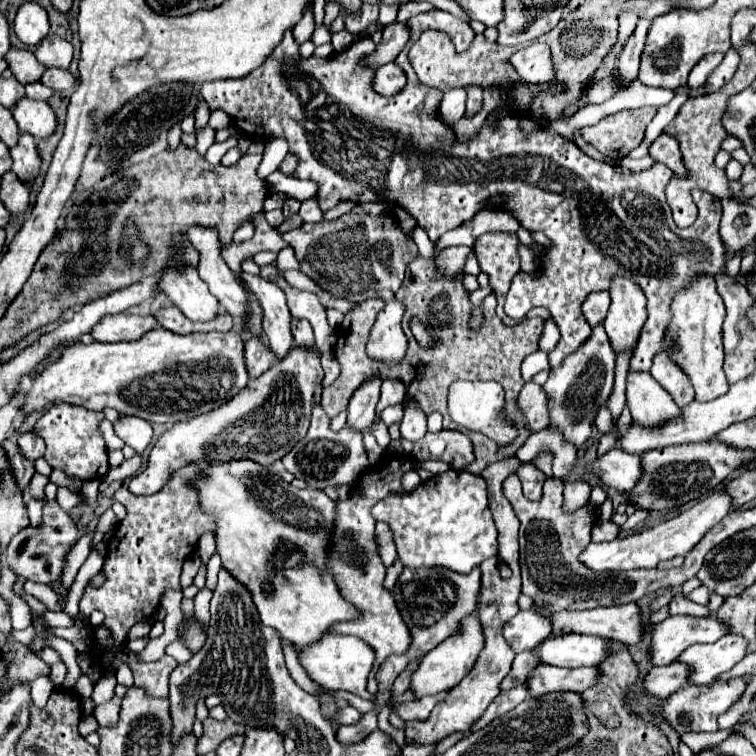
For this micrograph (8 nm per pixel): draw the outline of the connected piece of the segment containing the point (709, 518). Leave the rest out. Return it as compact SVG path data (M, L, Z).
M722 491L712 493L710 497L698 501L692 509L680 513L678 517L664 521L656 525L654 529L644 529L640 533L628 535L624 539L614 539L610 543L590 543L584 553L580 555L580 561L596 571L628 571L628 569L654 569L660 561L674 559L678 555L686 557L696 543L706 535L708 529L712 529L722 517L726 517L730 511L730 497Z

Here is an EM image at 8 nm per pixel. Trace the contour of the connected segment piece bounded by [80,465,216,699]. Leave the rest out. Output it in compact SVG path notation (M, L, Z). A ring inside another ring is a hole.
M188 465L178 469L176 477L172 477L172 481L168 481L160 493L140 497L130 493L128 487L120 487L112 495L112 501L120 501L126 507L126 517L108 539L108 555L102 567L108 579L100 589L86 587L80 601L80 613L84 617L90 617L94 609L106 615L104 627L110 631L114 641L112 645L92 645L94 657L100 665L100 677L116 675L118 667L126 663L134 673L134 685L144 689L144 693L154 699L168 697L168 677L178 663L168 655L154 663L140 661L138 655L126 645L128 631L134 623L149 618L157 611L160 599L168 589L180 589L180 569L186 555L194 551L194 545L202 533L216 529L216 519L208 515L200 505L200 495L194 487L196 477L198 465Z

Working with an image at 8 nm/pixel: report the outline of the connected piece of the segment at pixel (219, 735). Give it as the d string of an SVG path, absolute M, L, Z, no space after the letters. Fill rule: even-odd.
M208 717L204 721L204 735L200 737L200 741L196 745L196 753L206 755L208 751L214 751L224 739L228 739L232 735L242 735L242 733L244 733L244 725L240 725L240 723L234 723L230 719L216 721L216 719Z

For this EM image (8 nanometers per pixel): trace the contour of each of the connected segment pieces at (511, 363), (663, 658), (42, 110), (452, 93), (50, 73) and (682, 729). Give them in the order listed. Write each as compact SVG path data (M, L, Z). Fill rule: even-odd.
M416 257L406 269L406 279L404 279L402 287L394 295L394 299L404 303L404 307L406 307L402 327L408 337L408 351L398 365L392 365L392 367L384 365L384 371L380 371L380 377L400 379L406 385L406 397L414 397L426 415L430 415L432 411L440 411L443 415L443 427L446 429L456 429L456 423L452 421L447 411L448 387L454 381L466 379L466 377L468 377L468 381L498 381L506 393L504 416L514 423L514 427L518 429L518 437L510 445L498 445L482 433L470 433L468 439L474 445L476 459L472 461L472 465L466 467L466 471L480 475L480 471L486 465L490 465L492 461L514 455L518 449L518 441L526 441L526 431L522 427L524 421L516 409L514 399L516 399L516 393L520 393L520 389L524 385L524 381L520 377L520 363L524 361L526 355L538 351L538 341L544 331L544 319L524 319L516 325L504 325L496 315L496 295L490 293L484 299L482 329L478 333L472 333L468 329L470 301L468 301L466 289L462 287L460 281L456 281L456 285L452 285L450 281L444 281L444 277L436 277L436 267L432 265L432 261L434 259ZM414 315L420 317L426 327L430 323L432 331L440 337L440 345L436 349L424 351L418 347L418 343L410 331L410 319Z
M714 613L708 617L670 615L652 631L652 665L670 665L680 653L696 643L714 643L730 633L728 623L720 621Z
M20 99L12 109L12 117L16 119L22 133L30 133L36 139L50 137L56 129L56 117L54 111L46 101L32 101L32 99Z
M456 88L444 93L439 112L446 123L453 125L466 110L467 95L464 88Z
M48 67L48 69L42 73L40 81L42 81L44 85L48 85L50 89L66 91L66 89L70 89L70 87L72 87L72 83L76 81L76 77L72 79L70 71L64 71L64 69L52 69L52 67Z
M736 677L732 681L724 681L724 683L712 683L706 687L698 687L698 685L686 685L684 689L676 691L666 705L662 707L662 715L668 719L668 723L678 731L678 733L686 733L686 731L718 731L718 715L726 713L732 705L736 705L744 691L748 687L748 679L746 677Z

